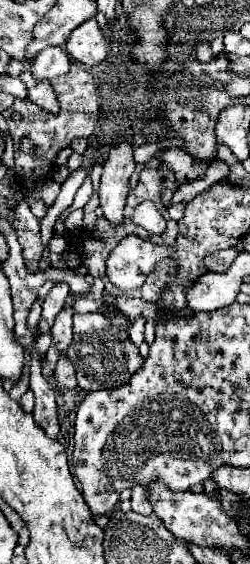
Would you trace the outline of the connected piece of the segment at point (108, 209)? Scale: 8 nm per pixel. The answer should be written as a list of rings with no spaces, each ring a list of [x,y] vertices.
[[[121,141],[115,145],[103,165],[99,199],[103,215],[111,223],[123,221],[123,207],[129,193],[129,177],[135,169],[133,145],[129,141]]]

